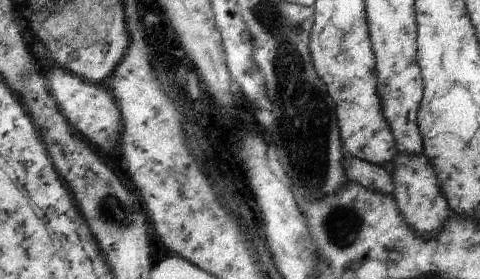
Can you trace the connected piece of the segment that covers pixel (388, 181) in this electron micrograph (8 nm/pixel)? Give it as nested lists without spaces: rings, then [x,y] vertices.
[[[342,150],[343,167],[350,183],[358,183],[379,193],[392,195],[394,185],[392,176],[382,166],[358,159]]]

